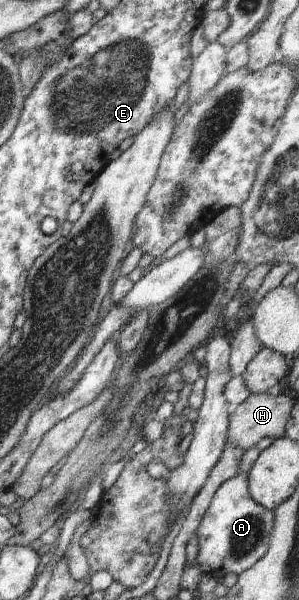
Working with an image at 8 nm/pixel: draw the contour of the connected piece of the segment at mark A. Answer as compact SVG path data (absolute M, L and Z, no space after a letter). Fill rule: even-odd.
M239 473L218 487L204 515L198 535L198 557L203 574L219 579L230 573L240 576L251 569L268 551L270 535L274 528L275 514L261 507L252 499L248 489L248 474Z

